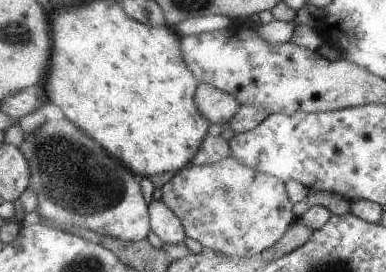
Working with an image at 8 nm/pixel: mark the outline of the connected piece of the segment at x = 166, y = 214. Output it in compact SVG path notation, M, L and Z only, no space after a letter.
M162 199L149 204L152 230L165 244L181 244L185 240L185 226L176 212L173 212Z

